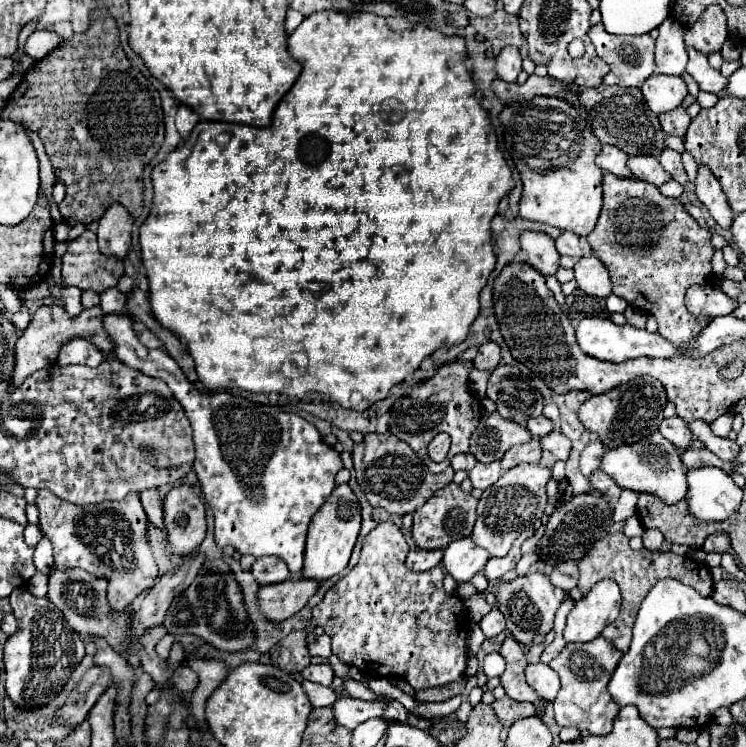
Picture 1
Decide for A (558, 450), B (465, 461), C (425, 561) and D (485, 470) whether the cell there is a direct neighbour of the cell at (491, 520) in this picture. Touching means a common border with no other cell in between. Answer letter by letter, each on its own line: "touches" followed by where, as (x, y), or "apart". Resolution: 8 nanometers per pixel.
A: touches (544, 466)
B: apart
C: apart
D: touches (495, 482)

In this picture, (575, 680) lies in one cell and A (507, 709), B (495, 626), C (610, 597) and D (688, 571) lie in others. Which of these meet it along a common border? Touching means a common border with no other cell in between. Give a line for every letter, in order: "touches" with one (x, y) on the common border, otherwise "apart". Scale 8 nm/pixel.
A: apart
B: apart
C: touches (583, 641)
D: touches (612, 644)

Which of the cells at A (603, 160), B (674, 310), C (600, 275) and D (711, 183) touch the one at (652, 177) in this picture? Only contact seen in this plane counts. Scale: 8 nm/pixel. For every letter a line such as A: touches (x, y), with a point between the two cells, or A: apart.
A: touches (628, 167)
B: touches (645, 181)
C: apart
D: apart

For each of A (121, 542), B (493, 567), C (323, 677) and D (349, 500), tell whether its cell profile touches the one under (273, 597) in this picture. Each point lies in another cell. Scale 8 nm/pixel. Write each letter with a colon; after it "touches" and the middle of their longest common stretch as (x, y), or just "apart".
A: apart
B: apart
C: apart
D: touches (309, 578)

